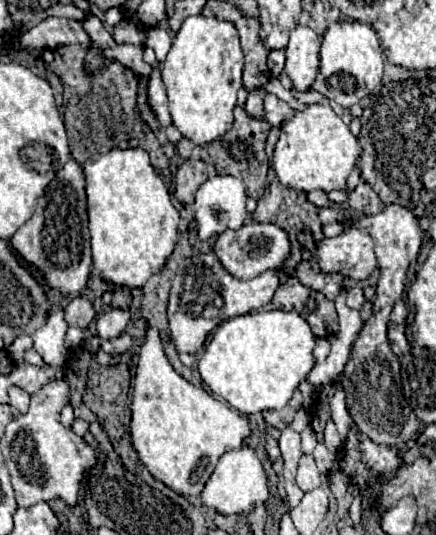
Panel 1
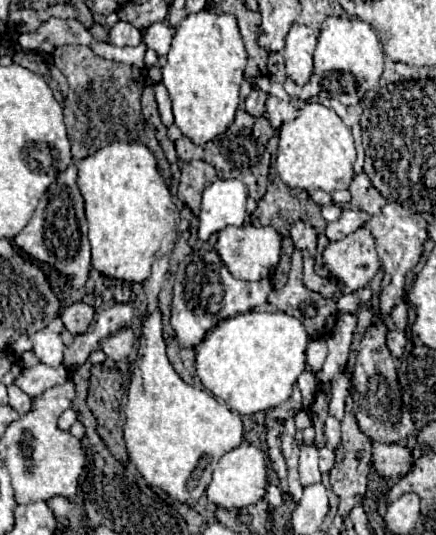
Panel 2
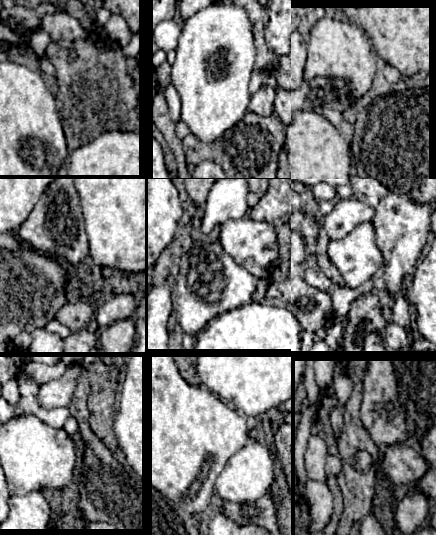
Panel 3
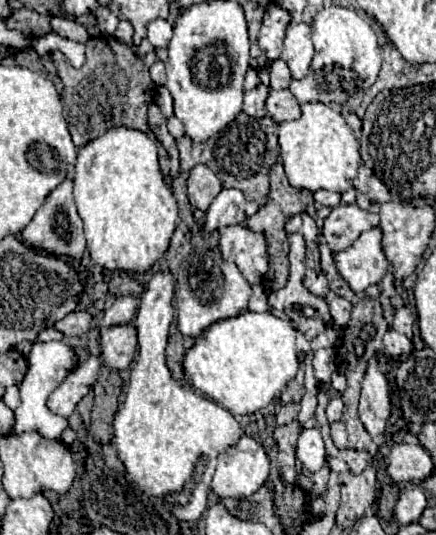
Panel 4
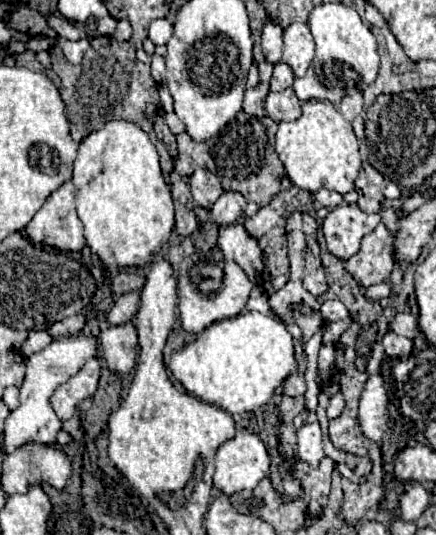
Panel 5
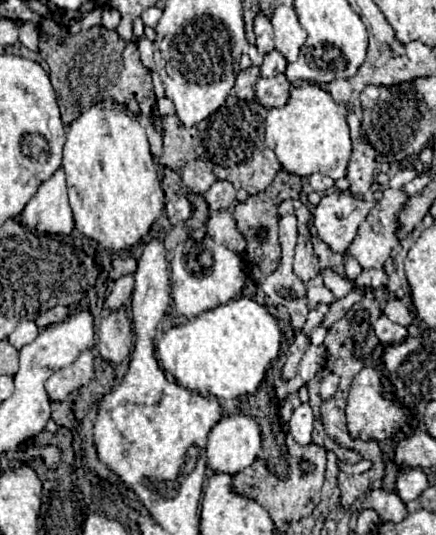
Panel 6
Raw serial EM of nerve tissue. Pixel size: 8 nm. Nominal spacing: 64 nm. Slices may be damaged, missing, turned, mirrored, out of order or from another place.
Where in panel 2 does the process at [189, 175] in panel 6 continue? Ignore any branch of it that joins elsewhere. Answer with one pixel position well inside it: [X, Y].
[197, 175]

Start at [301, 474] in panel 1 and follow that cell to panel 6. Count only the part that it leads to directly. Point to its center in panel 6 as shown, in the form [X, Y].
[301, 427]

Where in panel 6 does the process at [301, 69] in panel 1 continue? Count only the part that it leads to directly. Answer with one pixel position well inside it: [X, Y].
[290, 36]

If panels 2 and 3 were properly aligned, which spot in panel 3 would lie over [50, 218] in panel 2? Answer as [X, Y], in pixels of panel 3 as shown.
[49, 213]

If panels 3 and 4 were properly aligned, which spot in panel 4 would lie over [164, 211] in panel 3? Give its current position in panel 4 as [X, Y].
[162, 219]

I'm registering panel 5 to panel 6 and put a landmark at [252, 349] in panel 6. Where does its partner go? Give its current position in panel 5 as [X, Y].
[260, 363]

